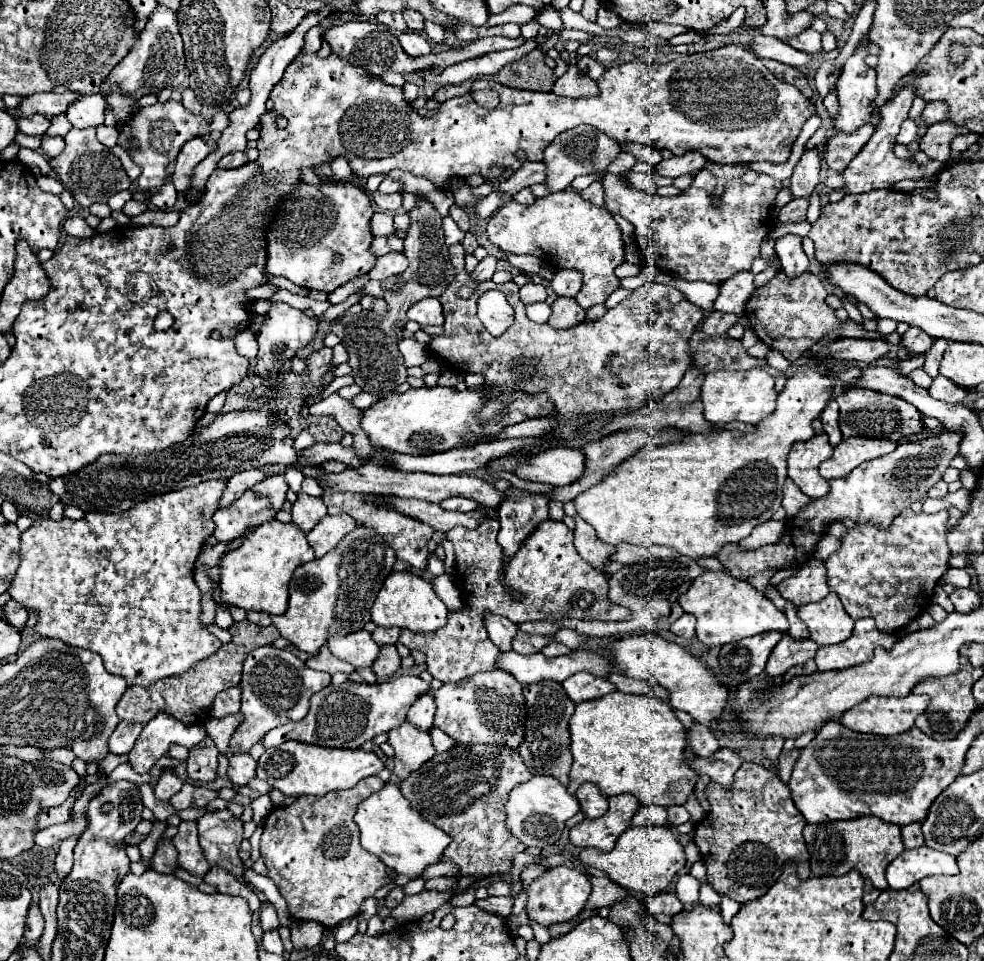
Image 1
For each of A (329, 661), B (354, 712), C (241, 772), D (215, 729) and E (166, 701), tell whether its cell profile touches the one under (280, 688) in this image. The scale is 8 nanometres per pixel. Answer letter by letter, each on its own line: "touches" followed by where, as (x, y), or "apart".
A: touches (316, 669)
B: touches (301, 718)
C: touches (239, 751)
D: touches (234, 729)
E: touches (246, 657)

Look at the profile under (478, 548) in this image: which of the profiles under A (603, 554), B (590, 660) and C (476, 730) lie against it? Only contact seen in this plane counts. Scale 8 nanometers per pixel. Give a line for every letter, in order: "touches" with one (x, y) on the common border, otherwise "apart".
A: touches (582, 556)
B: touches (498, 659)
C: touches (470, 675)

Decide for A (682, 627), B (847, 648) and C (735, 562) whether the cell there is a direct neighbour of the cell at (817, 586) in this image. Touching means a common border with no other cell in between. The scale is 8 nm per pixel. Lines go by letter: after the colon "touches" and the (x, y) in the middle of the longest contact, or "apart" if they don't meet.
A: apart
B: apart
C: touches (807, 562)

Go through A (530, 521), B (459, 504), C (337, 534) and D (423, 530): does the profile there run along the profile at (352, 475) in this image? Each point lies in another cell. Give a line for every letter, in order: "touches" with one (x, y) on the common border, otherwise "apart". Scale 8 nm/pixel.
A: touches (502, 499)
B: touches (460, 496)
C: apart
D: touches (346, 491)

